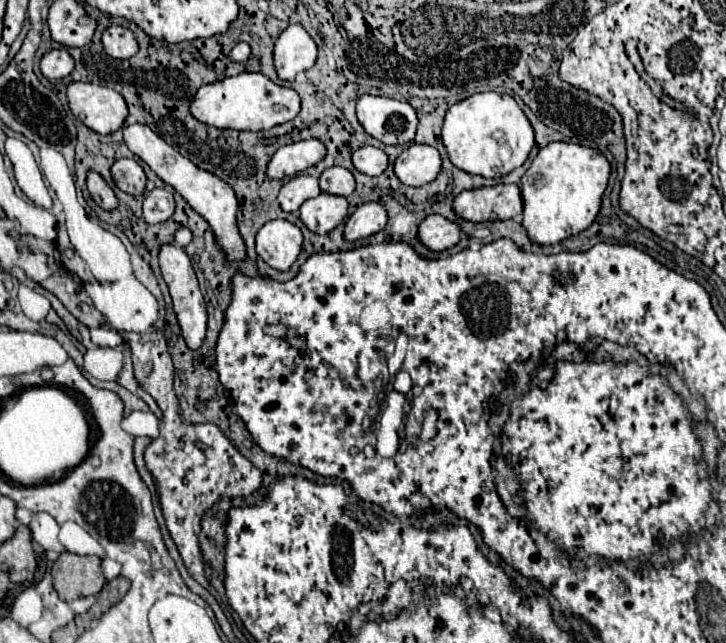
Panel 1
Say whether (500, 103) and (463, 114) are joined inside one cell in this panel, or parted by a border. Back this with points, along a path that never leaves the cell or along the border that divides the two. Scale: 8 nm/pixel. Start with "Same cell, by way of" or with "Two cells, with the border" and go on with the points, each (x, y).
Same cell, by way of (482, 110)

